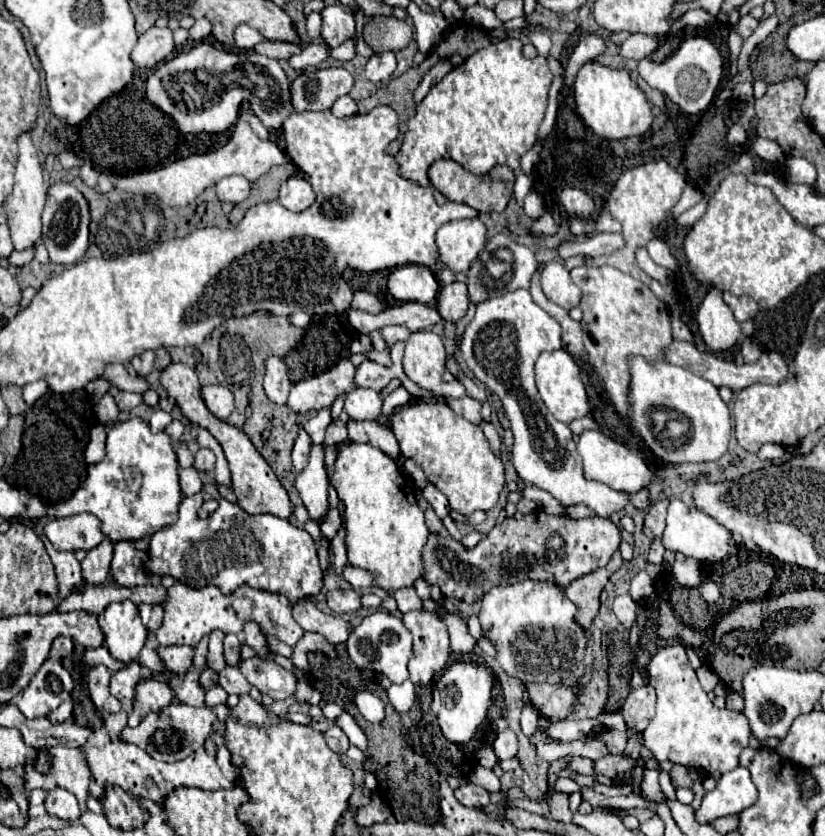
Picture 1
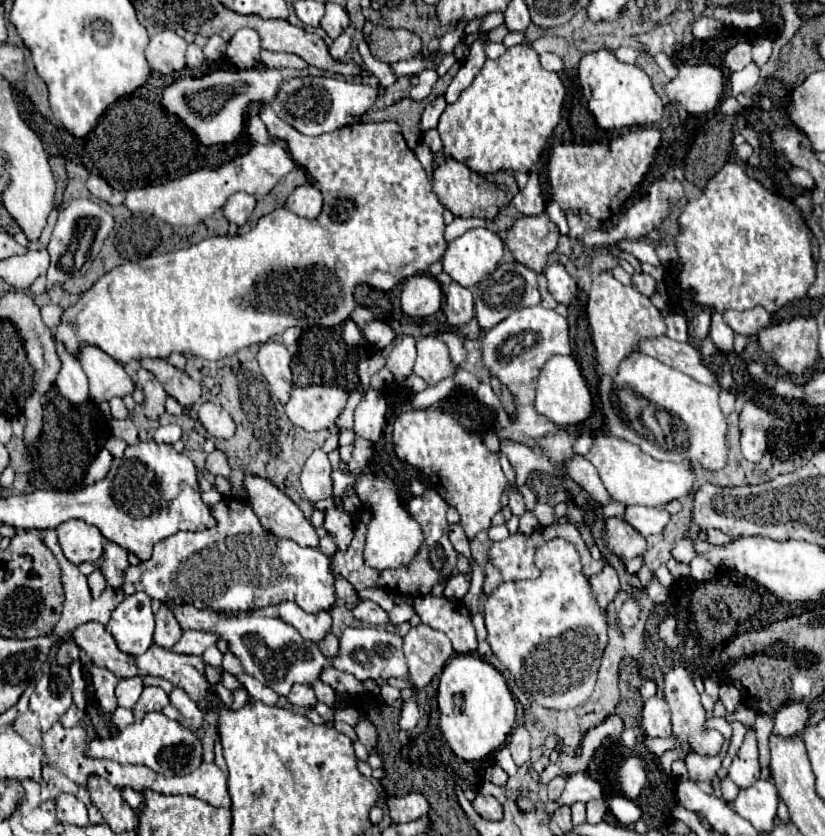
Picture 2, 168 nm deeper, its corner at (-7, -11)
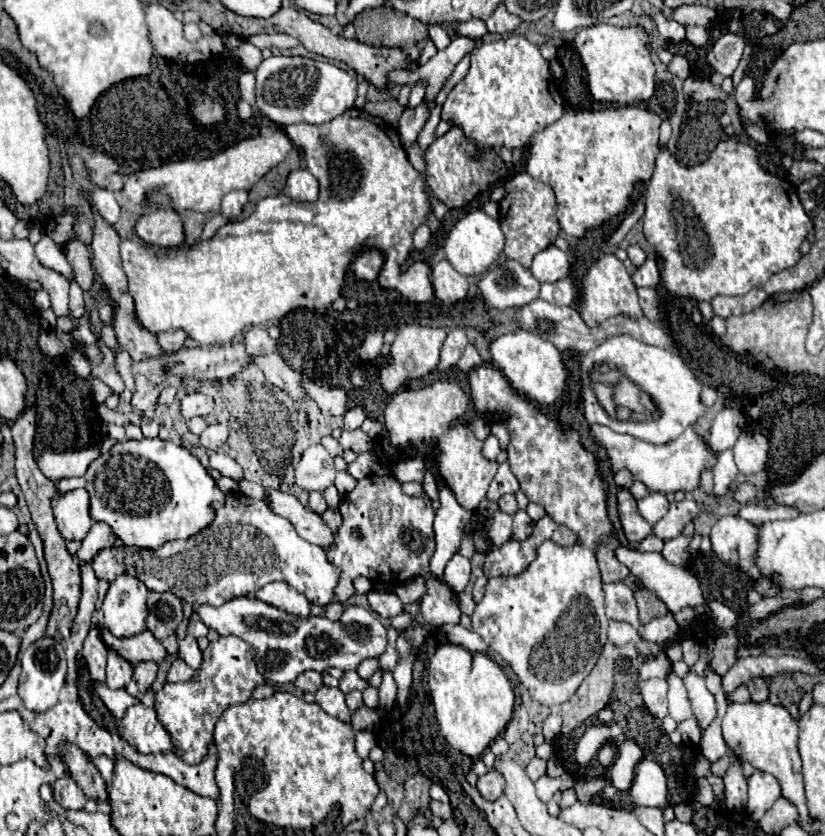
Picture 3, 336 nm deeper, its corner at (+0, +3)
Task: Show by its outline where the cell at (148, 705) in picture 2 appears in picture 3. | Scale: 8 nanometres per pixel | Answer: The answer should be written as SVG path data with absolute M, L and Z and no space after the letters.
M144 661L144 663L136 665L134 667L132 681L126 685L126 691L132 697L138 697L140 699L146 693L146 689L150 689L150 685L154 683L156 673L158 673L158 665L154 661Z

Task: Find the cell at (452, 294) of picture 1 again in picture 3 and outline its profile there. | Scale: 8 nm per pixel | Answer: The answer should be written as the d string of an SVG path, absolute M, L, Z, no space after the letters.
M446 259L432 267L432 285L436 297L446 305L462 301L468 293L468 279L460 275Z

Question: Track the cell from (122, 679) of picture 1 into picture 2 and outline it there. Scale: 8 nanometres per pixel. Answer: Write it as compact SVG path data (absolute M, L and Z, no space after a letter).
M131 677L131 679L119 679L115 695L117 695L117 701L119 701L121 707L133 709L133 705L137 703L141 691L143 691L141 677Z

